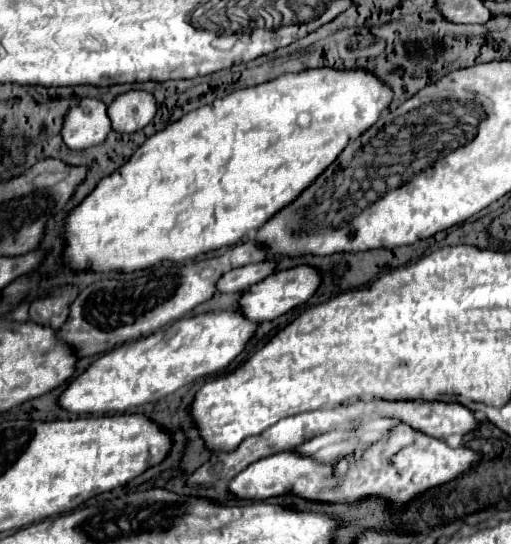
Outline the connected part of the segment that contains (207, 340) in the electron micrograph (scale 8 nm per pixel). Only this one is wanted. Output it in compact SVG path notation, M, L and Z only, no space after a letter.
M237 307L225 309L225 311L209 311L195 317L183 317L143 339L137 339L133 343L125 343L123 347L117 347L115 351L109 351L107 355L99 357L91 367L81 373L61 395L61 407L69 409L71 413L123 413L131 407L139 407L149 401L157 401L179 387L193 383L195 379L225 369L253 339L259 323L249 321Z

